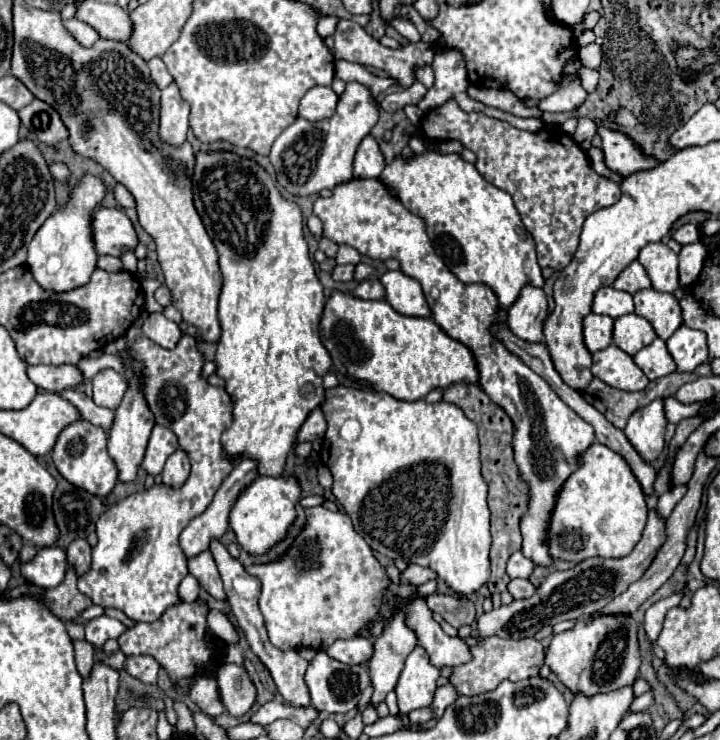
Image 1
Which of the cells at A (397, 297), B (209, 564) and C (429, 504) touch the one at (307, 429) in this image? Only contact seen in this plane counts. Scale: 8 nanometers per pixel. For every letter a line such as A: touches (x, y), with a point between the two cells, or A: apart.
A: apart
B: apart
C: touches (325, 420)

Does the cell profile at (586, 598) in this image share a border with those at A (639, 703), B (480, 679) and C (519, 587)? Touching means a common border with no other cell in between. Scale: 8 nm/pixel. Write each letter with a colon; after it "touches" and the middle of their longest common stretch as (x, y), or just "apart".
A: apart
B: touches (507, 638)
C: touches (527, 597)

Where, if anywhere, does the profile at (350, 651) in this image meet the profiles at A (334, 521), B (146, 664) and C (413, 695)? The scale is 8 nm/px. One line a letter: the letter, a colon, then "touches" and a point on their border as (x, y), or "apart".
A: touches (339, 638)
B: apart
C: apart

